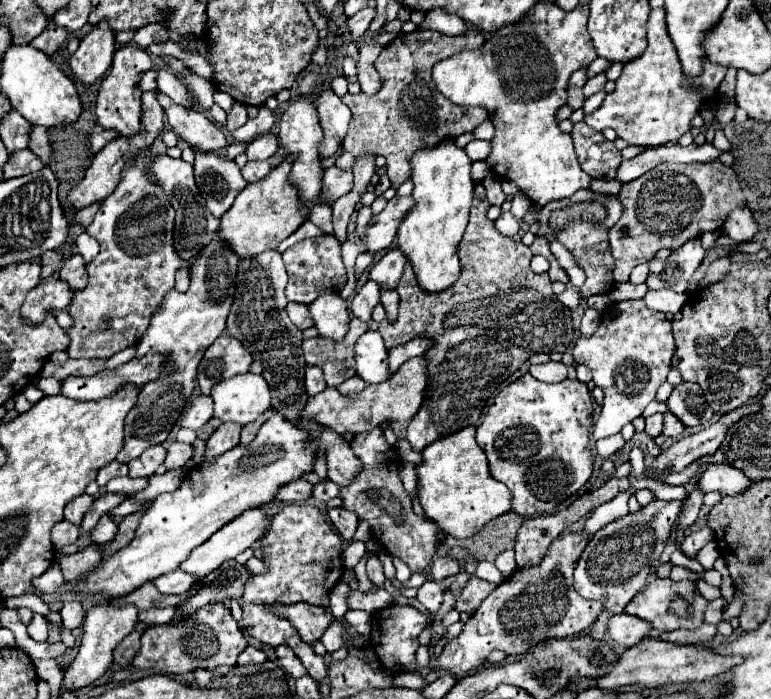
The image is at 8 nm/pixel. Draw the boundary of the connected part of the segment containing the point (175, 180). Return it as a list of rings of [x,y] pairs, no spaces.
[[[157,156],[153,158],[151,166],[149,166],[151,174],[155,176],[155,182],[165,190],[171,206],[175,208],[177,216],[175,216],[175,226],[173,226],[173,242],[175,242],[175,252],[183,258],[183,260],[191,260],[199,254],[199,250],[203,250],[203,246],[207,246],[207,242],[211,242],[215,230],[219,228],[219,218],[215,218],[207,206],[205,200],[201,198],[195,178],[193,178],[193,166],[183,162],[183,160],[175,160],[169,156]]]

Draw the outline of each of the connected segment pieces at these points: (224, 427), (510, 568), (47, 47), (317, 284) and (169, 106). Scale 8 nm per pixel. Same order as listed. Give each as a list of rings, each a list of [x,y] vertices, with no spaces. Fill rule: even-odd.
[[[223,422],[207,440],[207,450],[205,450],[205,460],[217,458],[223,452],[235,448],[239,444],[239,434],[241,434],[241,426],[235,422]]]
[[[509,548],[509,550],[503,550],[501,554],[497,554],[495,566],[499,568],[499,572],[501,572],[505,578],[509,578],[509,576],[517,570],[517,564],[515,564],[515,552]]]
[[[51,22],[49,28],[45,28],[45,30],[31,42],[31,46],[33,46],[33,48],[39,48],[39,50],[45,52],[47,56],[51,56],[51,54],[55,54],[55,52],[61,48],[61,44],[63,44],[65,40],[67,40],[67,30],[55,26],[55,24]]]
[[[333,236],[301,240],[283,254],[283,260],[285,260],[287,274],[289,274],[289,284],[287,284],[289,302],[311,304],[321,292],[325,292],[325,290],[339,292],[339,290],[343,290],[343,286],[347,282],[345,266],[341,260],[341,246],[339,246],[337,238],[333,238]]]
[[[157,92],[159,104],[167,114],[167,122],[171,130],[191,146],[199,146],[203,152],[223,152],[225,148],[225,134],[221,128],[211,122],[207,116],[195,110],[187,110],[175,104],[171,98]]]

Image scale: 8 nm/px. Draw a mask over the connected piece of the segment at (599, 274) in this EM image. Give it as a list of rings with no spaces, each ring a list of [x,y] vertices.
[[[597,194],[597,198],[601,198],[601,204],[603,208],[607,210],[607,218],[603,222],[583,222],[583,224],[567,224],[563,230],[555,232],[551,226],[549,226],[549,218],[555,210],[563,210],[567,206],[573,206],[573,202],[567,198],[567,200],[557,200],[557,202],[551,202],[549,206],[541,208],[539,212],[539,222],[541,222],[541,228],[539,228],[539,234],[543,236],[549,236],[549,242],[555,238],[557,242],[563,242],[573,254],[575,254],[575,260],[579,262],[579,266],[583,266],[585,274],[587,274],[587,282],[585,286],[581,288],[581,296],[583,298],[589,298],[593,294],[607,294],[609,290],[613,290],[615,286],[615,280],[613,280],[613,256],[611,256],[611,248],[609,248],[609,238],[607,238],[607,232],[609,228],[619,220],[621,216],[621,202],[617,196],[603,196],[603,194]]]

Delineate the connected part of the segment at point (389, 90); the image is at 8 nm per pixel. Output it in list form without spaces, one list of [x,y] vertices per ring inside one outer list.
[[[469,28],[459,36],[447,36],[433,30],[415,30],[411,34],[399,34],[391,40],[375,60],[375,68],[383,78],[383,88],[375,96],[367,96],[363,92],[355,96],[347,92],[341,98],[353,112],[349,132],[343,140],[345,150],[353,156],[359,156],[361,152],[385,156],[387,176],[393,188],[399,188],[411,178],[411,158],[417,150],[437,146],[439,142],[453,140],[465,132],[473,132],[483,120],[487,120],[487,110],[449,102],[435,88],[431,68],[461,50],[479,48],[483,42],[483,34],[475,28]]]

